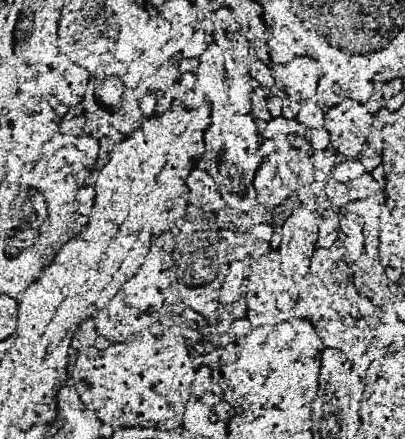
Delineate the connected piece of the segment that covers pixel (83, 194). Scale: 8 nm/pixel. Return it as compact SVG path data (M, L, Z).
M83 187L77 191L75 203L73 204L74 214L89 217L91 209L93 209L93 201L95 201L95 189L93 187Z

